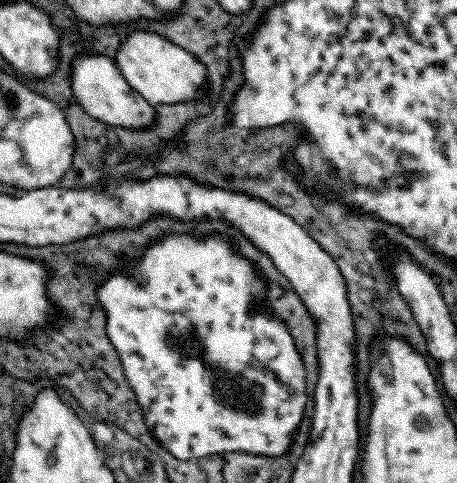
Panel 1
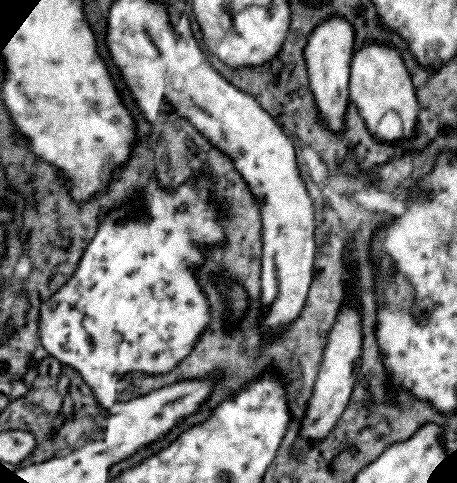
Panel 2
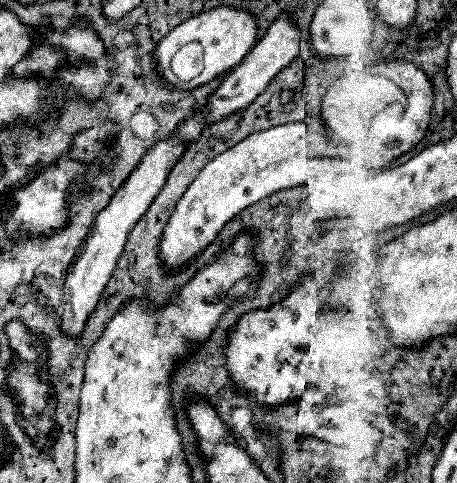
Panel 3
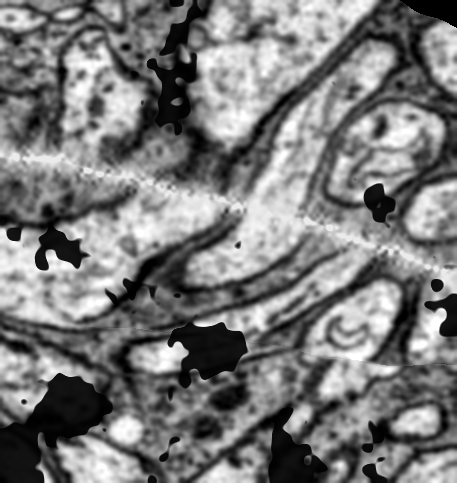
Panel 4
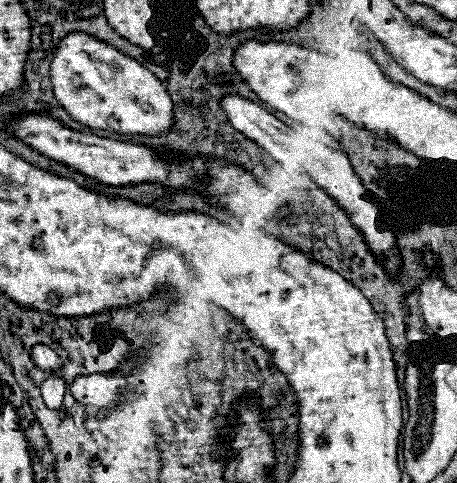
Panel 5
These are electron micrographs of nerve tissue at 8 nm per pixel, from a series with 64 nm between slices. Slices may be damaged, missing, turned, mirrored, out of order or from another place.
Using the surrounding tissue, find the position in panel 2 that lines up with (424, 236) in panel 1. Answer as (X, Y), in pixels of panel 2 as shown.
(375, 372)

